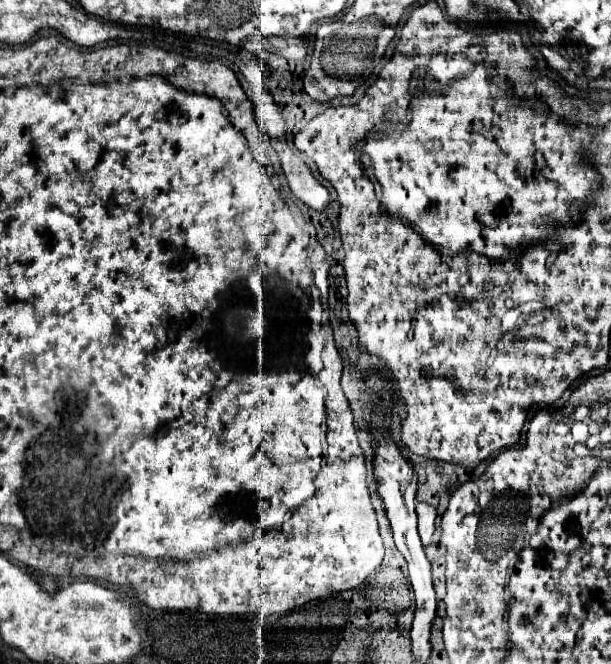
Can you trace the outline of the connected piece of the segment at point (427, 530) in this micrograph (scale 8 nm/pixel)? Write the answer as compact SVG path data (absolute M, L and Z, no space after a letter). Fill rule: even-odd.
M418 504L416 514L418 514L418 534L422 538L422 544L428 546L432 542L434 530L436 530L436 508L432 508L428 504Z

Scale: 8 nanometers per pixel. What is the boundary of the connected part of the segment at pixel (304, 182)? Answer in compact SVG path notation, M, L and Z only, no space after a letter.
M307 167L307 174L301 172L299 174L286 174L288 185L292 194L302 200L306 206L310 206L312 210L326 210L328 202L330 202L330 192L328 188L324 188L318 178L314 178L310 168Z

